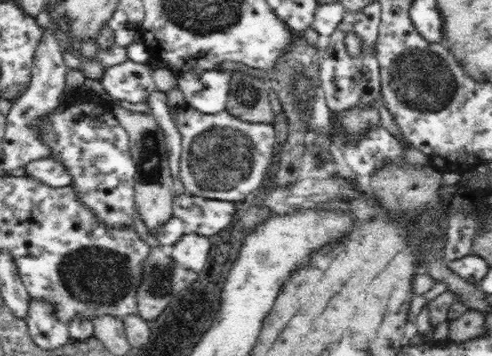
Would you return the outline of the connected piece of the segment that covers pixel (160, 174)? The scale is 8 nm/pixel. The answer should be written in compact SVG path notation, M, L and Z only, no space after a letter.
M117 101L112 108L116 110L117 118L124 130L127 130L131 140L131 154L134 156L137 168L134 189L136 208L139 208L140 219L144 221L149 230L151 242L159 245L153 238L154 234L162 224L166 224L170 218L173 218L173 203L176 198L173 186L175 180L172 176L171 160L168 158L168 148L166 147L167 134L152 113L142 114L130 111L126 107L122 108Z

